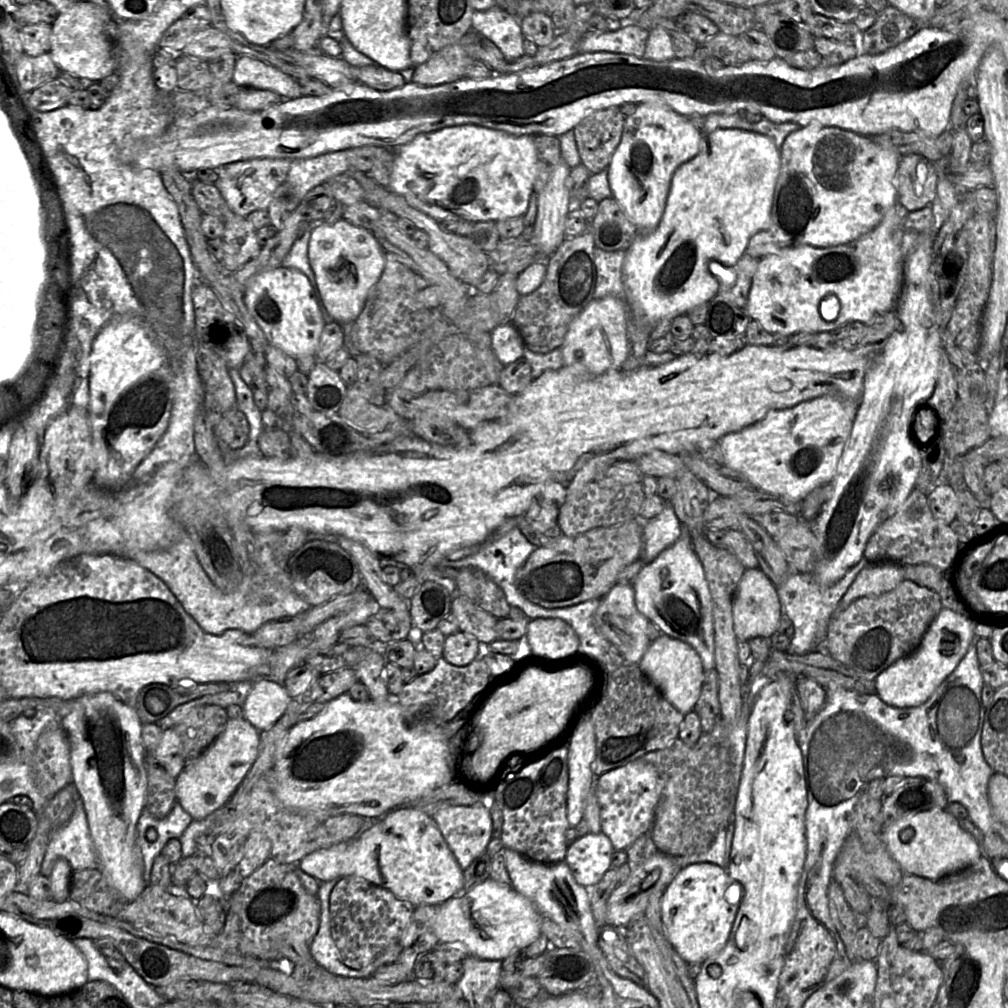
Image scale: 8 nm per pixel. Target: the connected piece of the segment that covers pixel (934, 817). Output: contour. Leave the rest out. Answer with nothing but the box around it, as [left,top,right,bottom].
[882,808,982,880]

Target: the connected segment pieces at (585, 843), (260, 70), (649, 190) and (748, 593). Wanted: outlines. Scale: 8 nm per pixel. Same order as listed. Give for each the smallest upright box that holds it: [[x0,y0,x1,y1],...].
[[564,832,614,888],[232,56,303,99],[607,103,702,232],[733,569,781,641]]

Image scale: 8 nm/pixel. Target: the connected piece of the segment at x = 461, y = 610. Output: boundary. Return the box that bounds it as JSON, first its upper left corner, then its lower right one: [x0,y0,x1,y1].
[450,596,499,645]

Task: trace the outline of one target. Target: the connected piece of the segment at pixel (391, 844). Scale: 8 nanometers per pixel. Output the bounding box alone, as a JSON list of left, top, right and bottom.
[299,806,463,907]

